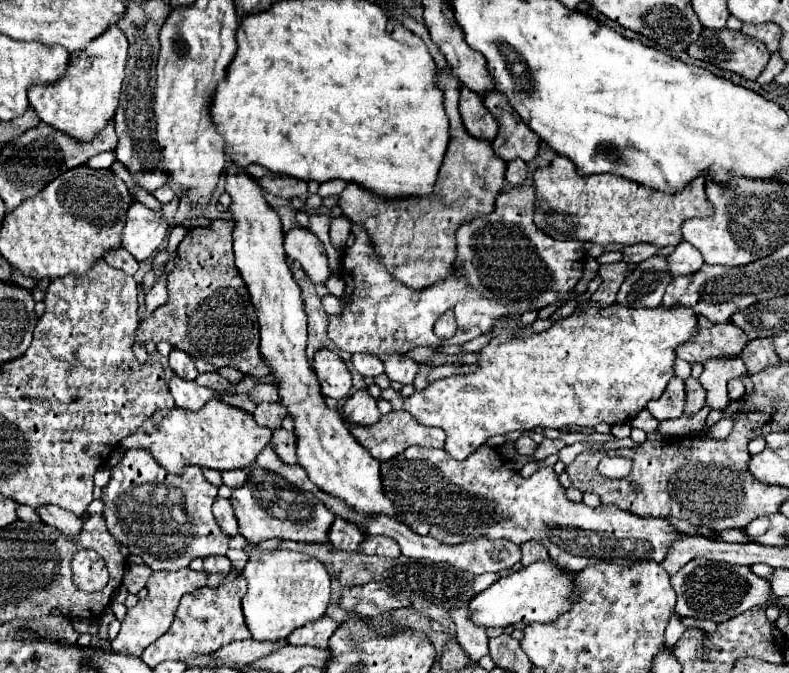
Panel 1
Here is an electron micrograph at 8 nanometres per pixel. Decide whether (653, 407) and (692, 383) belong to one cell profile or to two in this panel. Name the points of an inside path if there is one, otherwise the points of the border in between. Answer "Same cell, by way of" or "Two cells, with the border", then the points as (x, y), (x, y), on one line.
Two cells, with the border (683, 416), (686, 404), (686, 392), (684, 381)

